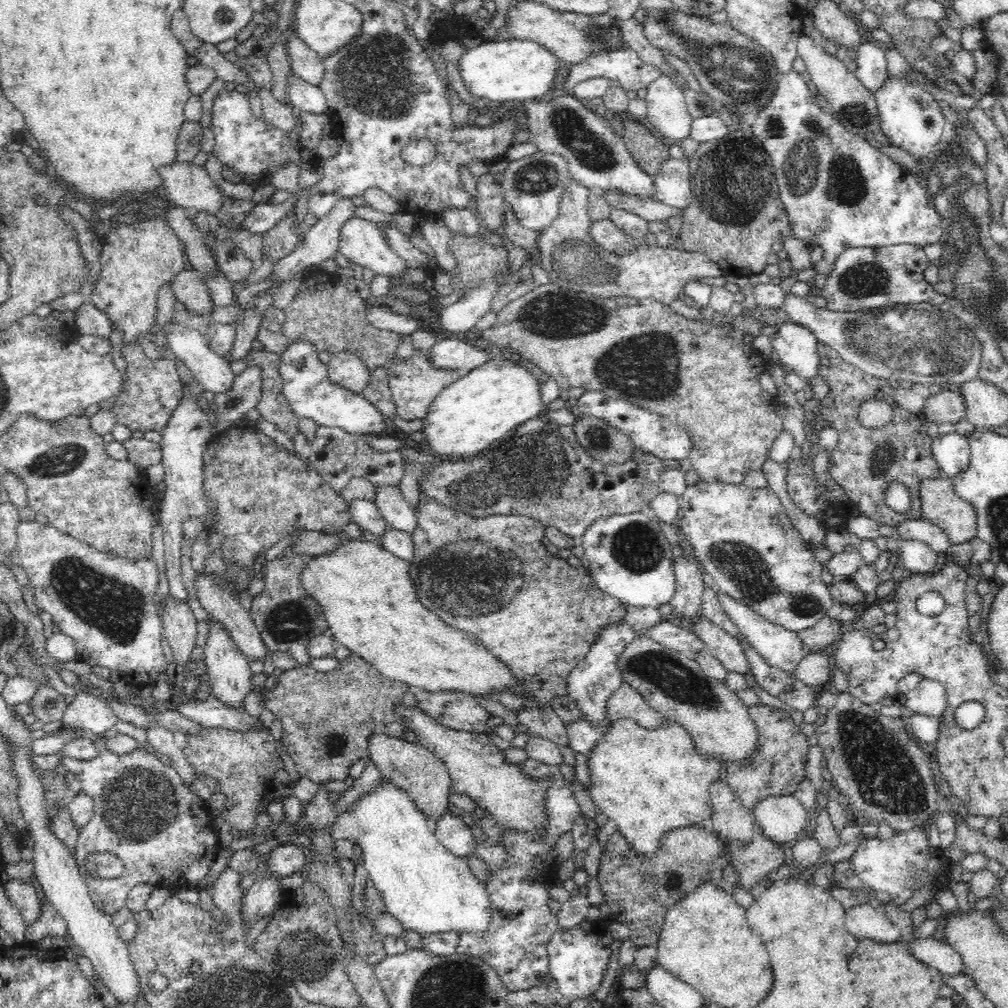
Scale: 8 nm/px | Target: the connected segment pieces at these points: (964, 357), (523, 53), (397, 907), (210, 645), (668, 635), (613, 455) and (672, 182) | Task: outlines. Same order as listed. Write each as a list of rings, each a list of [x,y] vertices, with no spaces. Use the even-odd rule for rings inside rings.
[[[786,292],[785,301],[783,302],[784,310],[786,314],[790,317],[790,322],[796,323],[802,327],[808,328],[812,331],[814,337],[819,341],[819,343],[824,343],[833,349],[840,358],[842,358],[846,363],[853,365],[856,369],[863,371],[865,375],[872,376],[873,378],[878,377],[884,380],[884,382],[893,379],[898,382],[900,388],[911,388],[914,384],[922,384],[928,387],[932,387],[934,390],[941,389],[952,389],[957,390],[962,384],[968,383],[969,381],[975,380],[979,377],[979,369],[981,366],[981,353],[982,346],[975,336],[973,331],[969,331],[965,323],[955,317],[952,313],[940,311],[936,306],[928,303],[919,304],[908,304],[896,306],[896,308],[890,308],[890,310],[876,310],[876,309],[861,309],[857,312],[835,312],[825,309],[816,308],[813,304],[811,296],[807,298],[800,298],[792,295],[791,292]]]
[[[506,39],[502,41],[483,41],[478,46],[468,49],[459,60],[459,70],[465,86],[475,98],[484,98],[492,103],[507,103],[508,101],[528,101],[546,98],[554,90],[554,80],[562,61],[555,53],[548,51],[543,45],[533,40]]]
[[[383,776],[381,781],[381,786],[373,791],[370,795],[364,796],[359,800],[356,800],[354,803],[354,809],[350,812],[342,812],[338,816],[338,819],[334,822],[334,825],[329,830],[329,835],[334,837],[334,839],[350,840],[354,845],[362,847],[363,851],[363,861],[368,870],[368,877],[372,880],[372,885],[380,891],[382,899],[384,899],[384,905],[386,905],[386,910],[394,918],[398,919],[402,924],[402,927],[405,929],[410,929],[422,937],[426,935],[444,935],[448,932],[456,932],[457,934],[472,934],[472,935],[484,935],[487,933],[491,927],[491,900],[490,893],[488,893],[487,888],[484,887],[484,884],[480,883],[480,880],[472,873],[468,862],[462,857],[453,856],[440,842],[437,840],[436,835],[428,830],[426,822],[428,821],[422,812],[418,810],[416,805],[413,804],[412,799],[408,797],[408,793],[399,791],[396,787],[393,787],[391,783],[388,782]]]
[[[210,616],[210,620],[208,620],[208,640],[206,640],[203,650],[205,674],[208,675],[213,696],[227,705],[243,708],[244,697],[252,690],[250,680],[253,672],[250,668],[249,658],[240,651],[239,645],[232,639],[226,626],[218,626],[218,621],[213,616]]]
[[[661,620],[654,628],[650,628],[646,635],[654,642],[684,653],[688,658],[694,659],[694,656],[702,650],[707,652],[704,641],[689,626],[675,620]]]
[[[580,415],[573,426],[576,432],[577,442],[586,449],[596,460],[604,461],[605,464],[622,464],[626,460],[635,458],[636,447],[632,441],[614,427],[610,427],[605,420],[595,416]]]
[[[670,156],[652,177],[655,199],[658,202],[681,209],[691,204],[693,192],[688,160]]]

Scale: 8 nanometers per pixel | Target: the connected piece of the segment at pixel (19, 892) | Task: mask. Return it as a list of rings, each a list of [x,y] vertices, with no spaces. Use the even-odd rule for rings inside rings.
[[[12,878],[4,884],[8,898],[13,905],[20,911],[21,918],[24,920],[26,927],[30,927],[41,916],[40,898],[36,893],[36,888],[27,882],[22,882],[17,878]]]

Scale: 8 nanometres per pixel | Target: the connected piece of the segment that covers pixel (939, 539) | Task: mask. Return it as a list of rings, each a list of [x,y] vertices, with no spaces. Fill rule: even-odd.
[[[918,518],[918,520],[904,520],[896,524],[896,530],[902,540],[917,540],[927,544],[935,553],[949,556],[950,538],[939,526],[932,524],[929,520]]]

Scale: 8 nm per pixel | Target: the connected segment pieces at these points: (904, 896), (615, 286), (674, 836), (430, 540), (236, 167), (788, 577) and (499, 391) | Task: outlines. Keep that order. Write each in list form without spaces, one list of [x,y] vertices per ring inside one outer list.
[[[929,823],[904,832],[896,832],[889,840],[864,836],[849,859],[864,888],[872,893],[886,892],[888,900],[897,907],[907,908],[916,903],[924,905],[927,899],[934,898],[936,892],[948,892],[948,888],[952,888],[948,872],[952,872],[953,861],[945,856],[944,850],[932,848],[932,844],[929,844],[928,826]]]
[[[576,180],[567,184],[561,196],[558,216],[545,228],[536,242],[536,256],[540,268],[544,268],[548,278],[558,283],[562,288],[572,288],[580,292],[587,292],[602,299],[616,297],[635,297],[637,300],[652,298],[670,306],[671,302],[678,300],[680,291],[691,278],[716,277],[724,274],[723,270],[707,255],[700,252],[684,251],[672,246],[662,247],[660,245],[648,245],[644,243],[628,255],[616,255],[605,251],[596,241],[592,239],[590,230],[593,220],[588,214],[589,189],[582,186]]]
[[[711,819],[703,820],[696,826],[667,832],[657,856],[652,859],[635,855],[618,831],[608,836],[605,848],[597,872],[603,900],[612,910],[616,922],[638,924],[630,926],[630,938],[639,947],[656,946],[667,913],[700,884],[715,884],[729,895],[733,894],[734,886],[740,886],[739,873],[731,864],[730,849],[719,833],[714,831]]]
[[[421,490],[420,502],[418,502],[418,506],[416,506],[414,510],[418,524],[416,525],[416,530],[410,532],[412,542],[414,543],[414,550],[412,550],[414,556],[412,556],[412,560],[409,562],[409,573],[418,590],[421,603],[428,610],[436,613],[444,623],[451,625],[451,627],[455,629],[472,630],[472,622],[470,622],[470,620],[472,620],[472,616],[476,616],[476,630],[472,630],[472,632],[474,631],[474,635],[482,641],[484,647],[486,647],[492,655],[503,660],[504,663],[508,665],[508,668],[511,668],[512,674],[516,679],[520,680],[526,692],[530,693],[530,698],[517,698],[514,694],[501,694],[498,701],[512,712],[516,712],[524,707],[543,707],[549,705],[549,702],[555,696],[567,694],[567,684],[571,670],[588,654],[589,648],[599,638],[599,633],[604,628],[618,626],[619,623],[625,622],[627,613],[625,604],[621,600],[598,589],[588,569],[584,569],[582,566],[571,566],[566,562],[566,559],[562,559],[556,555],[548,555],[544,550],[545,546],[540,542],[541,538],[545,536],[545,526],[536,519],[510,513],[507,515],[496,514],[487,516],[486,518],[476,518],[462,511],[448,508],[443,504],[438,504],[435,500],[428,498]]]
[[[224,89],[215,97],[210,128],[215,134],[215,146],[212,154],[216,160],[222,164],[226,164],[228,168],[232,168],[239,175],[240,182],[243,182],[243,178],[246,175],[250,176],[250,174],[270,177],[280,165],[285,165],[290,162],[296,165],[301,164],[300,145],[298,141],[290,140],[290,137],[288,137],[290,132],[284,132],[272,126],[264,118],[254,117],[250,108],[249,98],[235,89],[232,91]]]
[[[699,479],[686,488],[679,503],[683,510],[682,518],[677,521],[681,536],[690,542],[696,561],[714,579],[720,592],[749,606],[766,620],[797,633],[812,628],[827,615],[835,600],[828,586],[822,582],[822,564],[800,538],[800,532],[790,522],[786,508],[769,486],[750,488],[744,483],[735,485]]]
[[[492,356],[490,362],[466,372],[464,377],[449,385],[435,397],[434,402],[428,407],[427,415],[422,419],[422,431],[426,433],[423,449],[434,456],[442,457],[443,461],[458,461],[458,458],[448,459],[448,457],[460,456],[460,459],[464,459],[484,452],[484,448],[490,446],[490,442],[502,438],[510,430],[522,426],[527,420],[536,419],[538,414],[542,414],[540,386],[542,386],[542,382],[538,380],[538,376],[534,376],[530,370],[526,370],[520,362],[510,362],[503,356]]]

